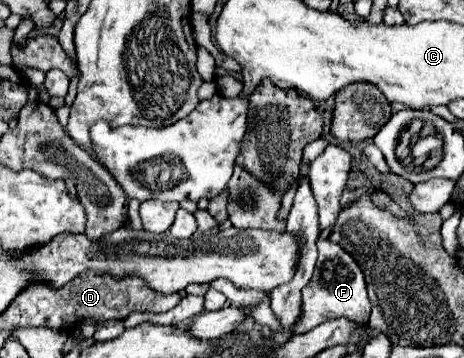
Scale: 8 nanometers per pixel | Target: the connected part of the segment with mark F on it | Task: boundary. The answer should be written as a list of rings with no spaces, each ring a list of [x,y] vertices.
[[[322,238],[316,244],[318,244],[316,270],[308,286],[304,286],[302,290],[302,316],[300,316],[300,322],[292,326],[292,332],[304,334],[330,318],[348,318],[356,322],[358,326],[366,326],[368,316],[370,316],[370,302],[368,302],[364,274],[360,266],[338,244],[330,240],[322,240]]]

